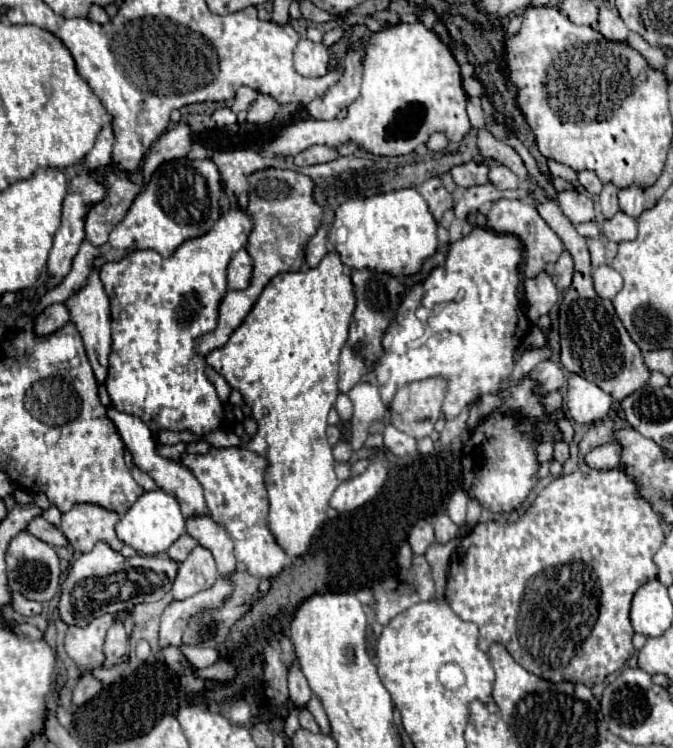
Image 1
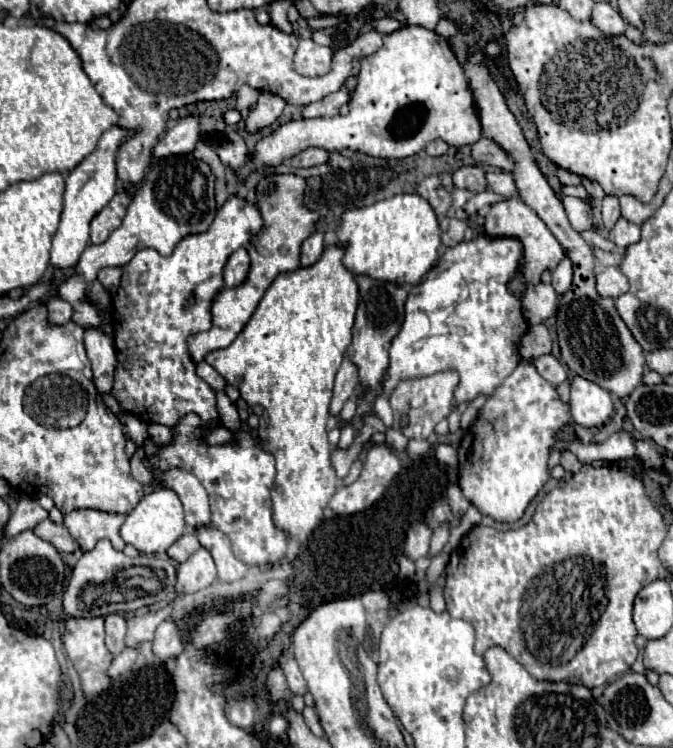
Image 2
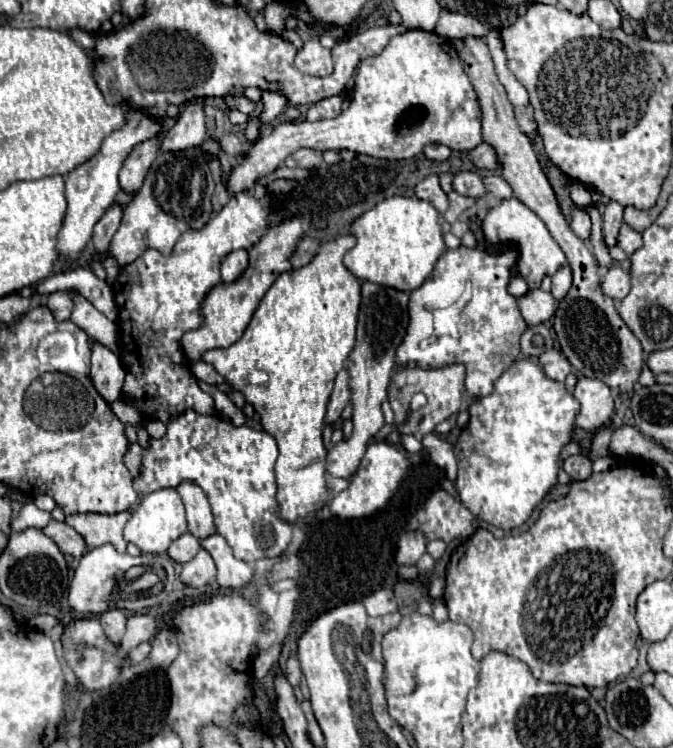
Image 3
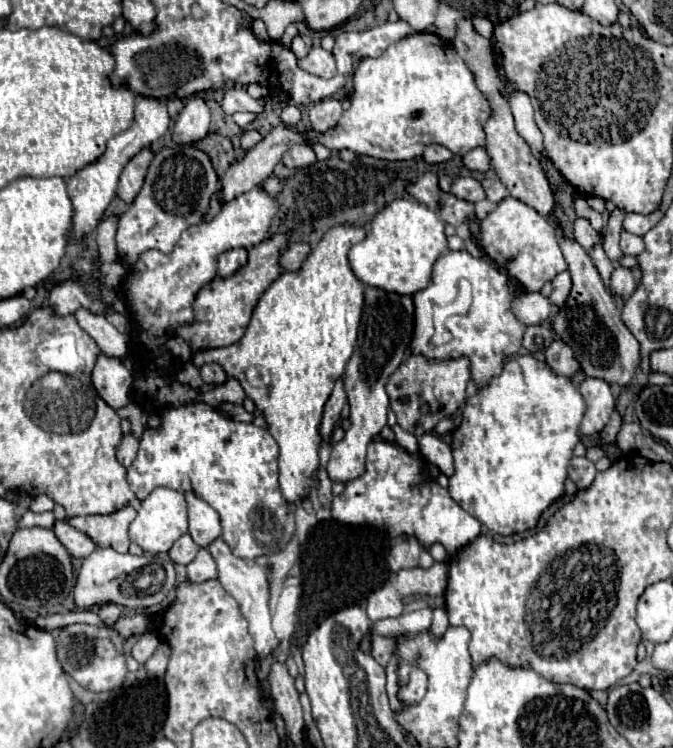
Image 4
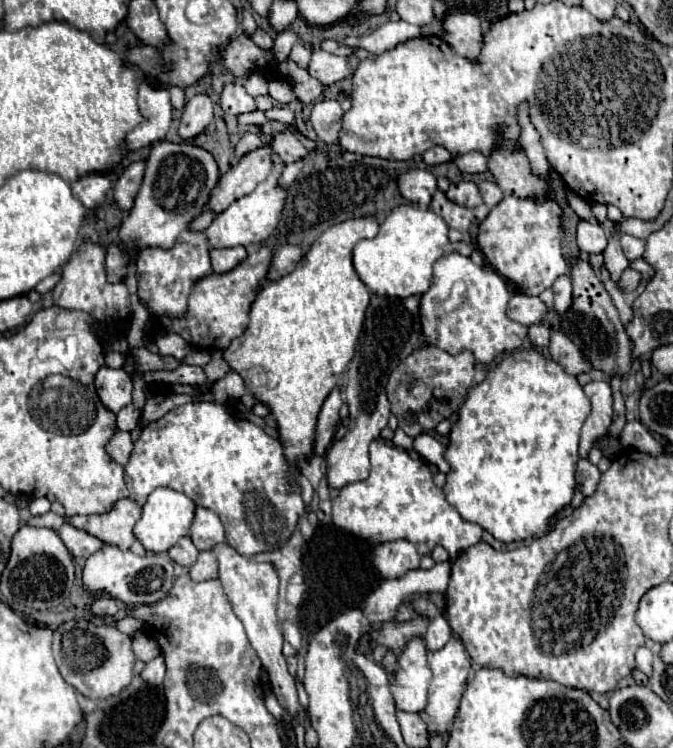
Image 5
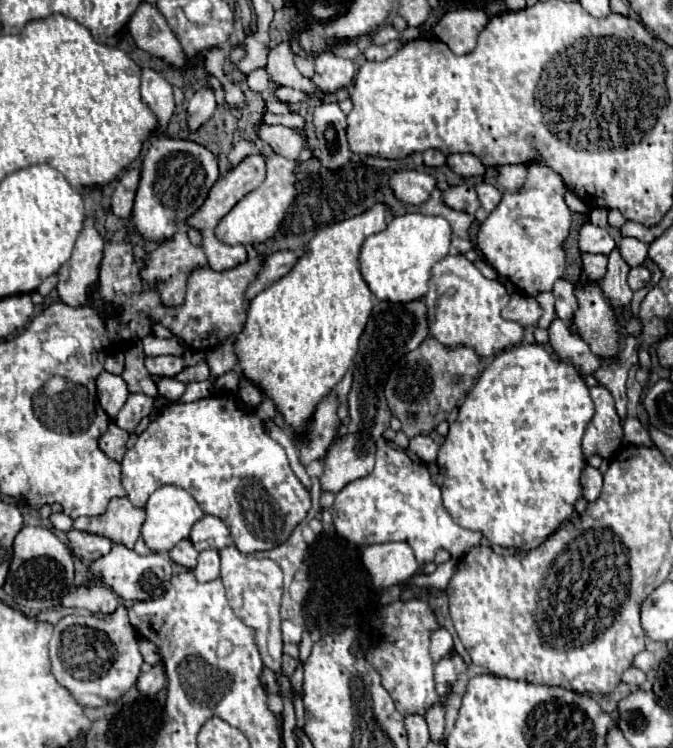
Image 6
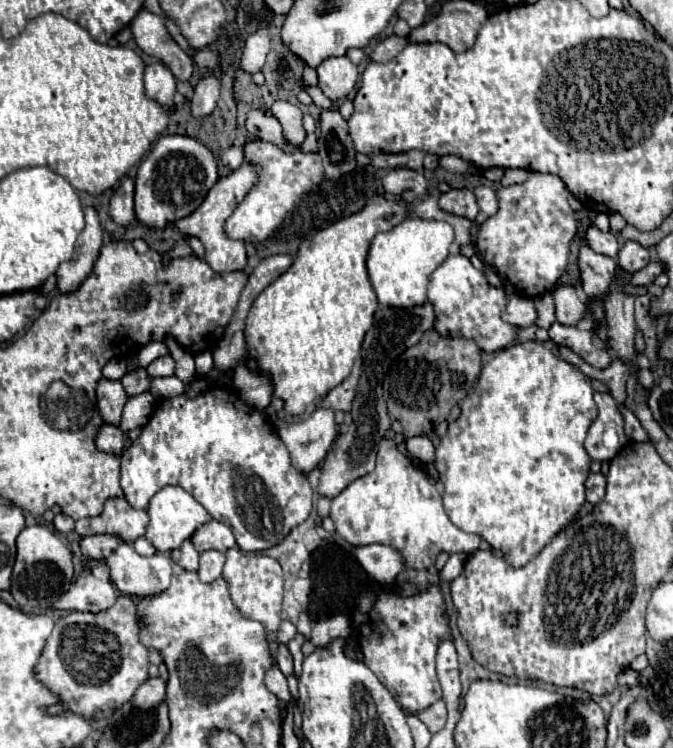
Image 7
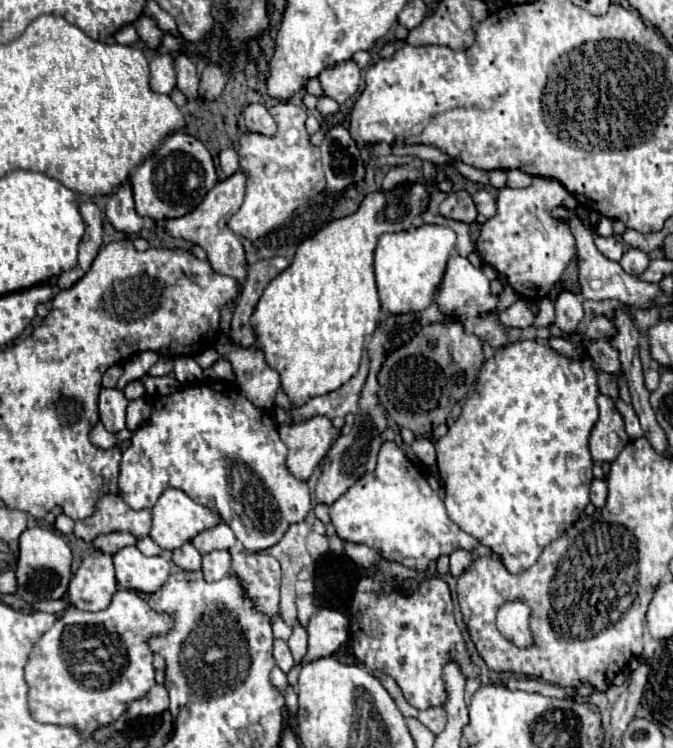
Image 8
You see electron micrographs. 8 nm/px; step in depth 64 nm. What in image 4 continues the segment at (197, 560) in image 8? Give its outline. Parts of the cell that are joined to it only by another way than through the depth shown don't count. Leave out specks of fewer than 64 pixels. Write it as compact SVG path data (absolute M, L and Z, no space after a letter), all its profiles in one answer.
M184 534L180 536L174 546L170 548L170 558L176 562L176 564L190 564L194 558L196 558L196 552L200 548L194 544L194 540L190 538L190 534Z

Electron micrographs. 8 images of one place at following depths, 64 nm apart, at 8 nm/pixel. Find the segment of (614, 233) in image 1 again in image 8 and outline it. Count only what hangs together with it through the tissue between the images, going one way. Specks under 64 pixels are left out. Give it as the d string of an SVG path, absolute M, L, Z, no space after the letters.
M630 248L630 250L624 252L624 256L622 256L622 260L620 260L620 266L624 268L626 274L630 274L630 276L640 276L640 274L648 268L648 262L650 262L648 254L644 254L642 250Z

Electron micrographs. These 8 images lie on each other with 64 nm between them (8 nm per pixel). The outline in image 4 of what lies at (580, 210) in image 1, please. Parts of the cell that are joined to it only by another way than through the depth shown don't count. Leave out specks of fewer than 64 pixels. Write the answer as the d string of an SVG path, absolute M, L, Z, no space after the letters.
M578 218L574 222L574 238L586 252L590 252L596 244L602 244L602 234L598 234L584 218Z

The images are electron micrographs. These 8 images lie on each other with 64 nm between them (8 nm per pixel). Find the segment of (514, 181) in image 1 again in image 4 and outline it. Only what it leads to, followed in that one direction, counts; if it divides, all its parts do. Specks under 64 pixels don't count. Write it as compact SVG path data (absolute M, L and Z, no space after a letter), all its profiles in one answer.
M482 180L482 186L484 186L486 198L488 198L490 202L500 202L502 198L508 196L508 190L502 186L500 180Z

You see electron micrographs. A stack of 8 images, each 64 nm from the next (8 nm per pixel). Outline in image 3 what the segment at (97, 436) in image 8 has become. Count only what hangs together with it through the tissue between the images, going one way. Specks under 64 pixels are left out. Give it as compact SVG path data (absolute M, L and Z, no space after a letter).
M134 442L134 444L128 444L128 450L126 450L126 454L124 454L124 464L126 464L126 468L132 472L132 476L136 476L138 474L138 470L140 470L140 444L138 442Z

